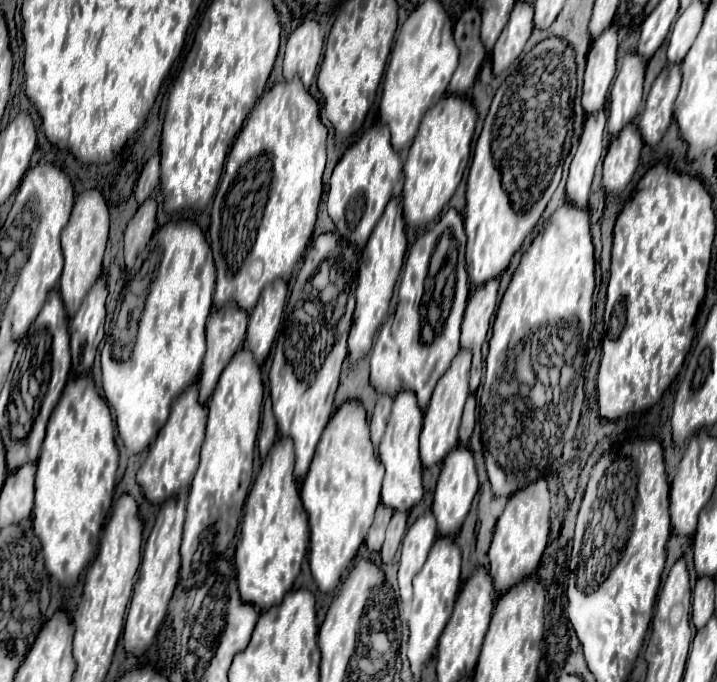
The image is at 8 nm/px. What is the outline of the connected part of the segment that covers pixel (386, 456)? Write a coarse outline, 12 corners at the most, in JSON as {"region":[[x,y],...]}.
{"region":[[412,391],[394,397],[378,459],[382,503],[408,513],[424,495]]}

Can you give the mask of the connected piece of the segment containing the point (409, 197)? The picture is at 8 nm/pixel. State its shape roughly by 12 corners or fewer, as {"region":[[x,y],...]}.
{"region":[[476,109],[426,111],[404,165],[404,219],[422,229],[462,181]]}

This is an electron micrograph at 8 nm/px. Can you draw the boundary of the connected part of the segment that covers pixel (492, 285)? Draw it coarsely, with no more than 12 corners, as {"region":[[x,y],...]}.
{"region":[[498,279],[476,289],[462,321],[472,353],[470,393],[482,379],[482,347],[498,305]]}

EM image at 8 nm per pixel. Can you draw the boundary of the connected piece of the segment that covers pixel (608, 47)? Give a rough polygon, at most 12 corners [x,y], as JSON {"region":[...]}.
{"region":[[616,27],[590,47],[582,107],[604,109],[616,73]]}

